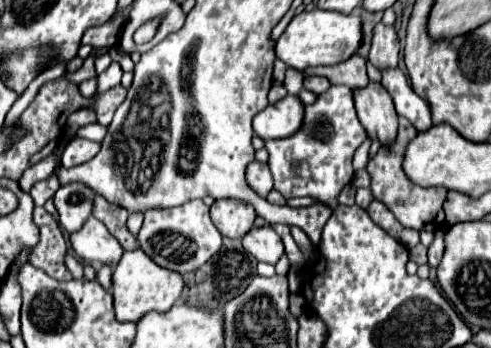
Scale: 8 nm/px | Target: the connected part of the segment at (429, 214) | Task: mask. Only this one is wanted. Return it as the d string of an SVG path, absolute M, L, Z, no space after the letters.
M399 117L399 135L395 145L389 147L389 151L379 151L367 165L367 171L371 175L371 191L377 201L383 201L389 207L389 211L397 217L397 221L403 227L417 229L417 231L423 231L423 229L437 231L441 225L427 225L427 223L433 223L435 217L443 213L443 201L447 195L445 187L429 187L429 189L417 187L415 183L411 183L411 179L403 171L405 149L415 135L417 135L417 129L405 117Z

